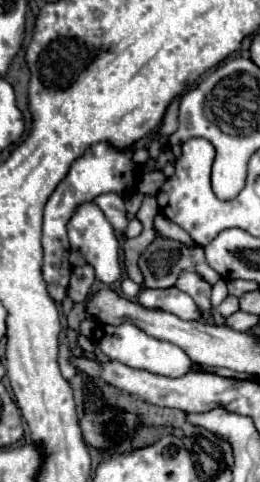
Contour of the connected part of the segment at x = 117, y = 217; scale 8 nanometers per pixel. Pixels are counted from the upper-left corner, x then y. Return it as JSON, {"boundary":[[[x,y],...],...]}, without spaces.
{"boundary":[[[101,194],[95,198],[95,204],[101,208],[101,212],[105,214],[105,218],[111,222],[111,226],[115,228],[115,234],[119,240],[125,238],[125,230],[127,230],[127,210],[123,204],[123,198],[119,198],[117,194]]]}

